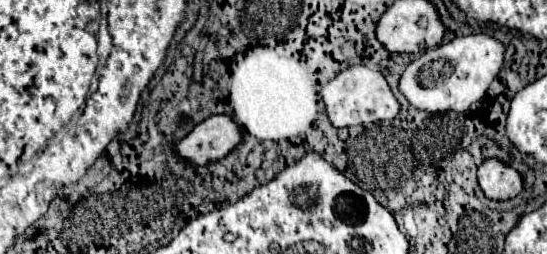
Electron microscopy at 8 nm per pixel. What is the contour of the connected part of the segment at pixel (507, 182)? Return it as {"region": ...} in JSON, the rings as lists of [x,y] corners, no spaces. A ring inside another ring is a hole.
{"region":[[[490,157],[478,167],[478,183],[490,199],[512,199],[522,191],[522,175],[508,163]]]}

